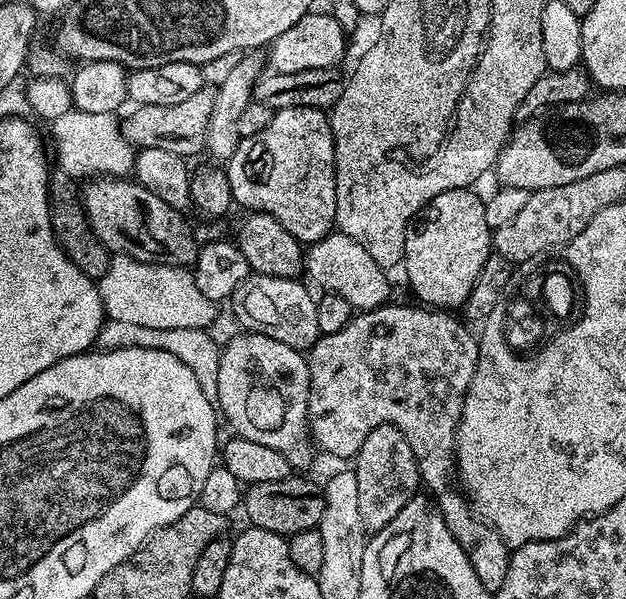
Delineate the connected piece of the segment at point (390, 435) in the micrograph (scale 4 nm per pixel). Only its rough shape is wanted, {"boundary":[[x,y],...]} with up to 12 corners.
{"boundary":[[394,425],[363,439],[355,458],[359,519],[378,533],[421,476]]}

